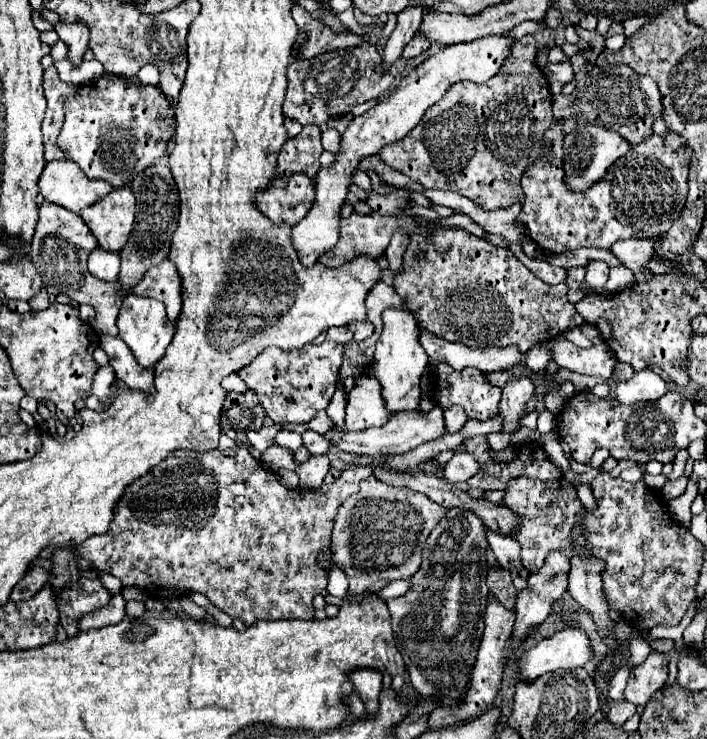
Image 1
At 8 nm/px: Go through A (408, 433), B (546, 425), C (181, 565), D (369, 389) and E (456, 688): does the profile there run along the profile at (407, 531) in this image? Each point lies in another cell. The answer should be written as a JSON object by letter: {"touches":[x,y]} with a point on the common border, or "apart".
{"A":"apart","B":"apart","C":{"touches":[337,511]},"D":"apart","E":{"touches":[425,543]}}

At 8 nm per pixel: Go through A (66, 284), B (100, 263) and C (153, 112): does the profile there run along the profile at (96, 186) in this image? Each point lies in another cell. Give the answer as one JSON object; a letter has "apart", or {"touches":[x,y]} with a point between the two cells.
{"A":{"touches":[61,207]},"B":"apart","C":{"touches":[86,175]}}

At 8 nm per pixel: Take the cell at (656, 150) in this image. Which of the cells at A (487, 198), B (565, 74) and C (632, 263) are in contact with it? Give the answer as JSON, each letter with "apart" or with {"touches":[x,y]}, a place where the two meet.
{"A":{"touches":[521,177]},"B":"apart","C":{"touches":[630,238]}}

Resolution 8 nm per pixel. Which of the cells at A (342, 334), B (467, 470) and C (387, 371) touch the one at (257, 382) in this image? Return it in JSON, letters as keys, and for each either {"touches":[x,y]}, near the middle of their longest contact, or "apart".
{"A":{"touches":[334,341]},"B":"apart","C":"apart"}

